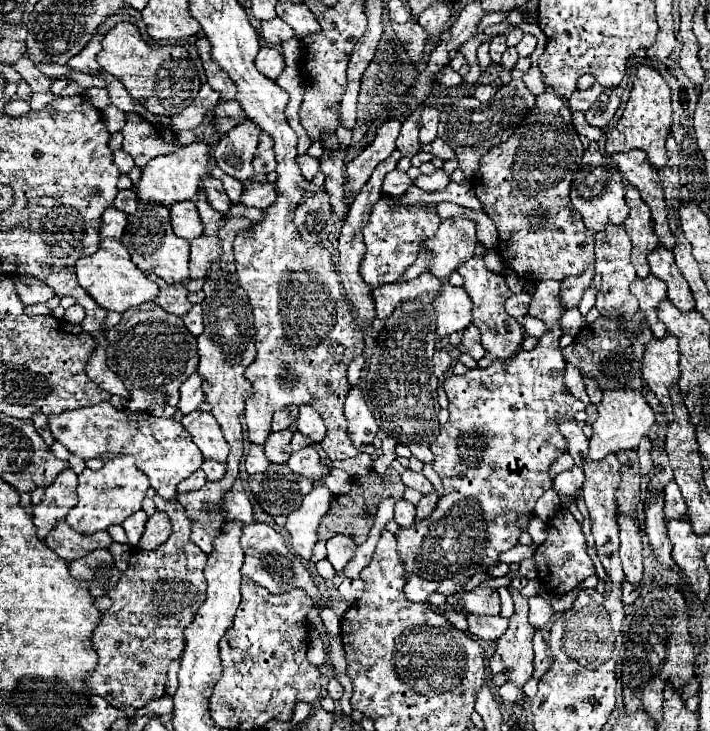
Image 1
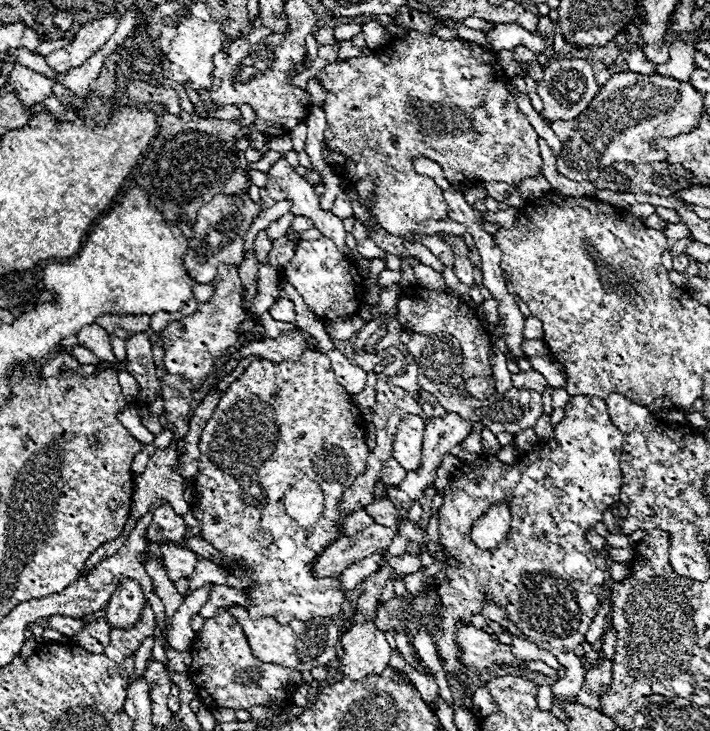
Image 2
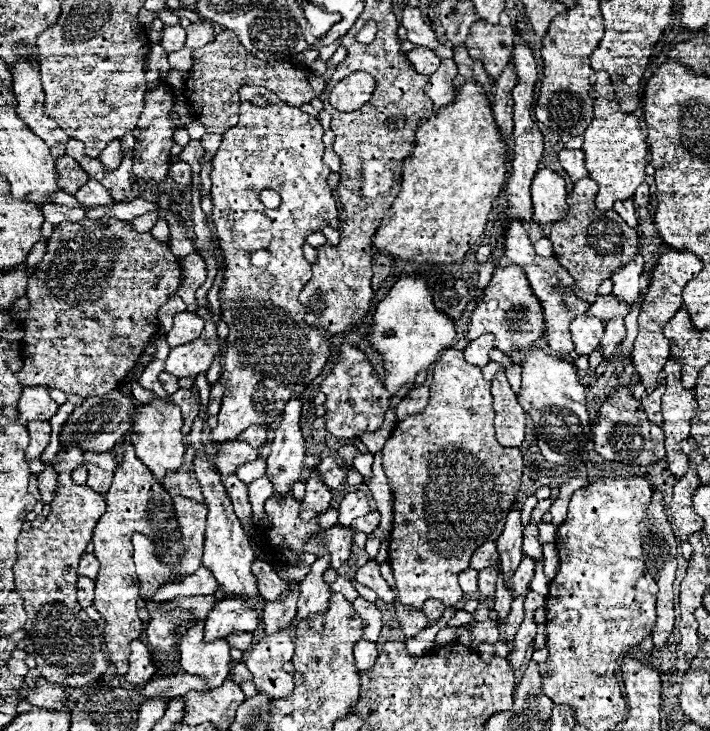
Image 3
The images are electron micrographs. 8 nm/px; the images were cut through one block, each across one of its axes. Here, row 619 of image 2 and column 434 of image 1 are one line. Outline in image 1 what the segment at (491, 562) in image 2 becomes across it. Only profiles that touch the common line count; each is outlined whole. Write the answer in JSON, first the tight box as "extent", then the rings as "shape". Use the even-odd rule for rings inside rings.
{"extent":[396,280,584,602],"shape":[[[558,280],[538,282],[532,294],[528,314],[540,318],[548,328],[548,332],[540,336],[534,350],[518,352],[506,362],[494,360],[484,370],[474,368],[462,376],[450,374],[442,384],[450,400],[450,418],[440,428],[440,434],[432,444],[432,468],[442,480],[444,496],[438,500],[434,514],[430,514],[426,522],[414,522],[414,526],[398,528],[396,532],[398,554],[406,566],[404,594],[412,602],[428,602],[428,598],[436,592],[444,596],[462,592],[470,576],[494,568],[500,562],[498,556],[518,544],[522,534],[522,528],[518,528],[518,518],[532,518],[536,500],[552,488],[550,466],[560,454],[566,452],[566,438],[558,434],[558,420],[560,416],[574,416],[578,410],[584,410],[584,404],[572,396],[564,384],[566,362],[558,348],[558,340],[562,336],[558,330],[558,318],[564,310],[558,302],[558,294]]]}

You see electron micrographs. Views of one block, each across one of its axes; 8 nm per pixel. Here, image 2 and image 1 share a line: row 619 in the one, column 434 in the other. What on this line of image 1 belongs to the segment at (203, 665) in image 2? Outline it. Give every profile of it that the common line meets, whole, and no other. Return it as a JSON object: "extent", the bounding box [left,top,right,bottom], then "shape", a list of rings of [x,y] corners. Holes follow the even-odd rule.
{"extent":[362,196,440,286],"shape":[[[382,196],[374,206],[368,224],[364,226],[364,244],[366,244],[366,256],[362,260],[362,278],[372,286],[398,282],[406,268],[416,260],[420,252],[420,244],[426,238],[432,238],[436,234],[436,228],[440,224],[438,214],[430,204],[408,204],[398,206],[394,198]]]}

